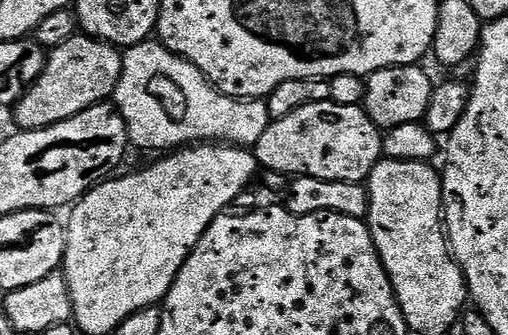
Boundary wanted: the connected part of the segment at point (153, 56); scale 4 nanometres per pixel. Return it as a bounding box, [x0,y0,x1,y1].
[113,38,272,150]

